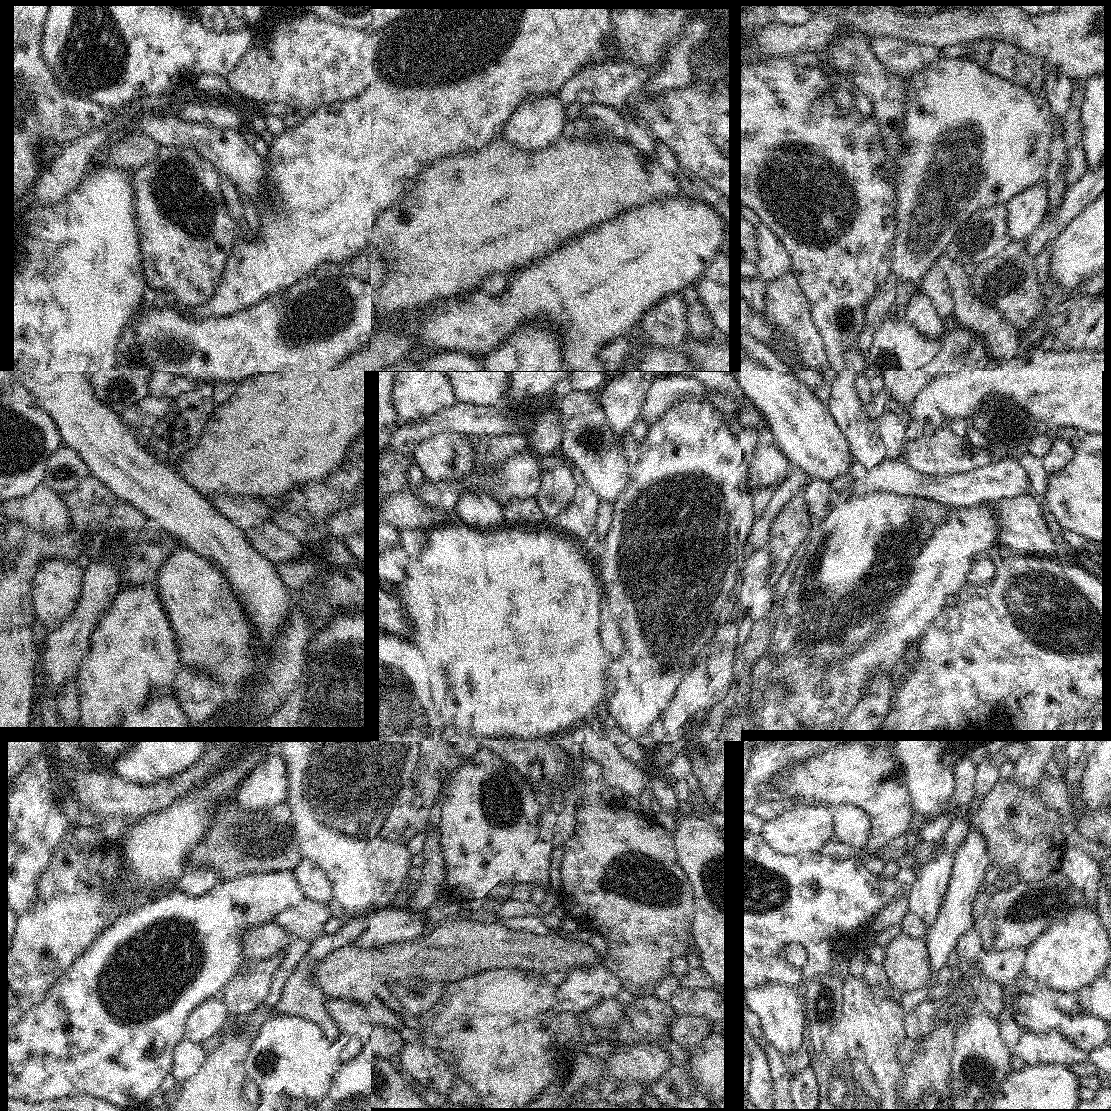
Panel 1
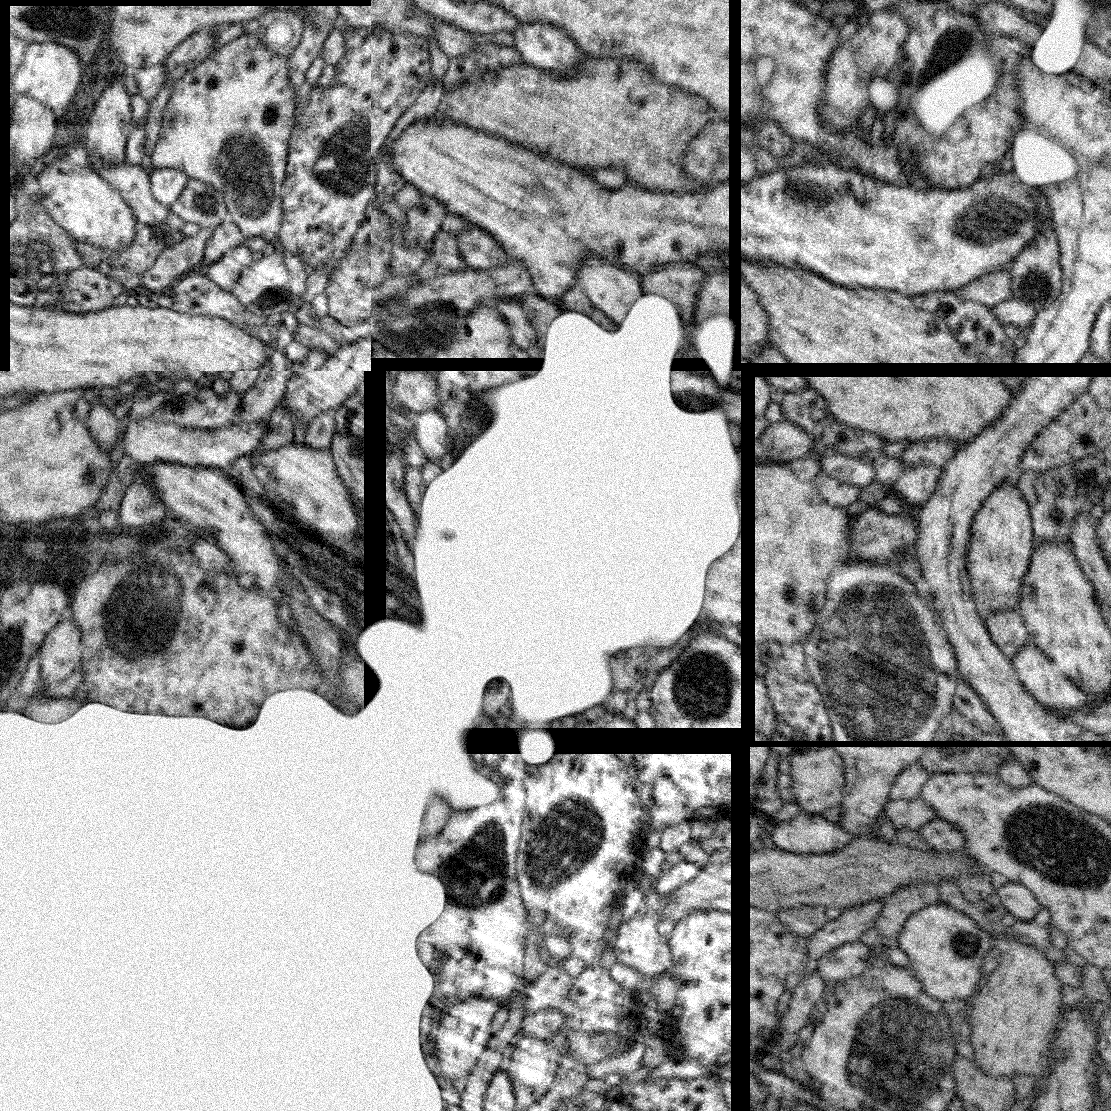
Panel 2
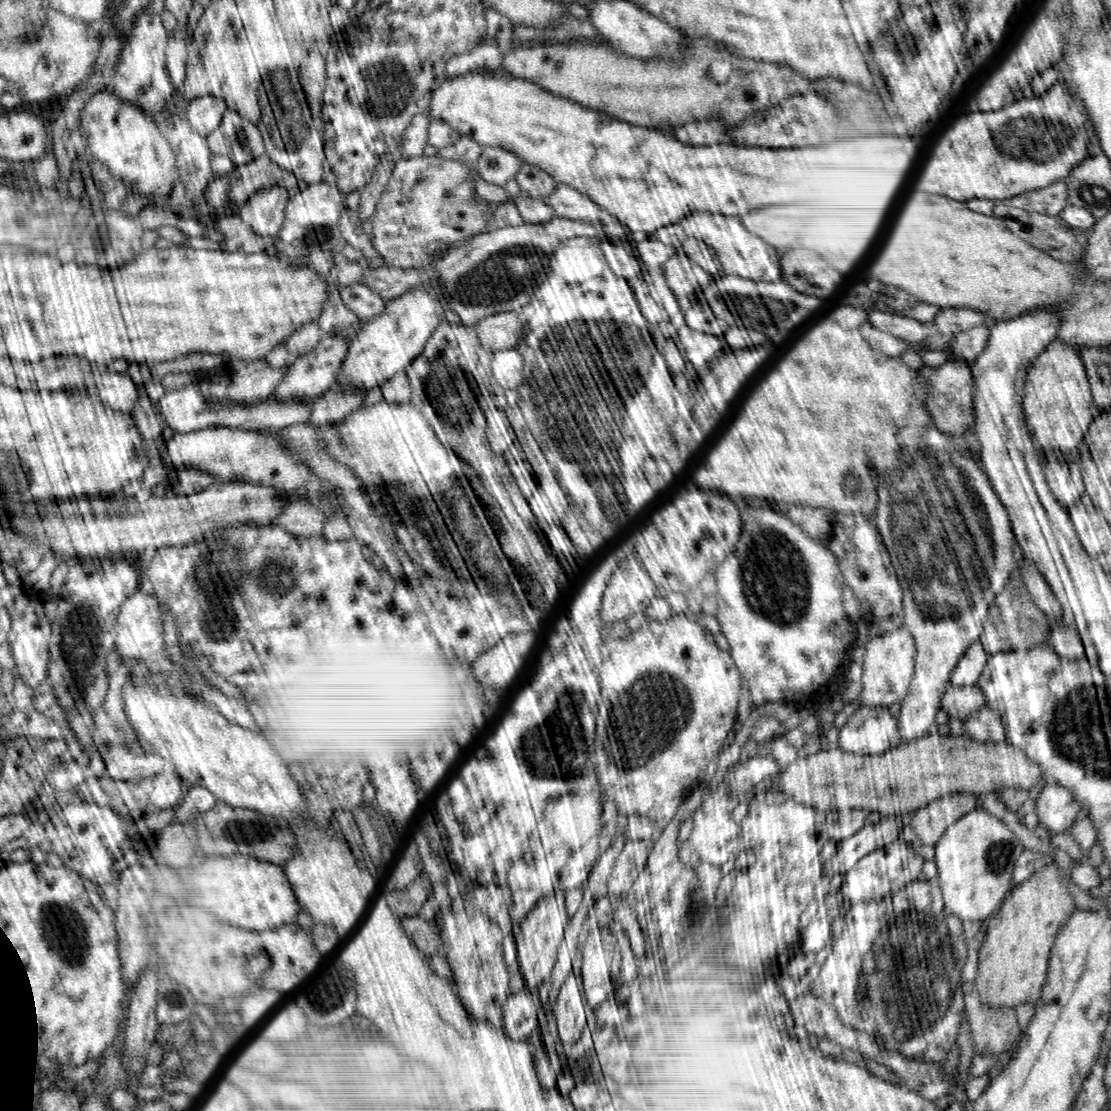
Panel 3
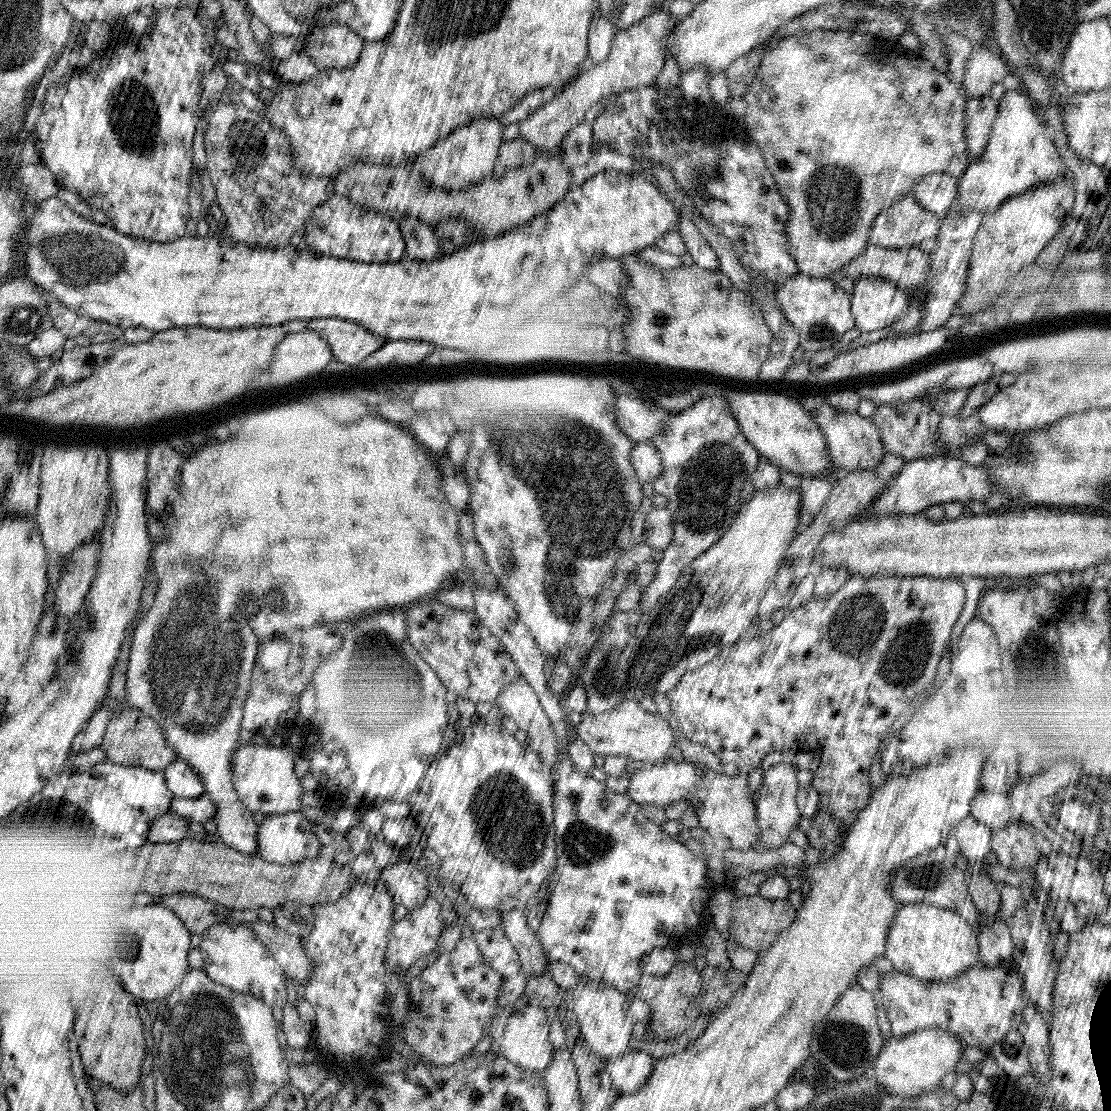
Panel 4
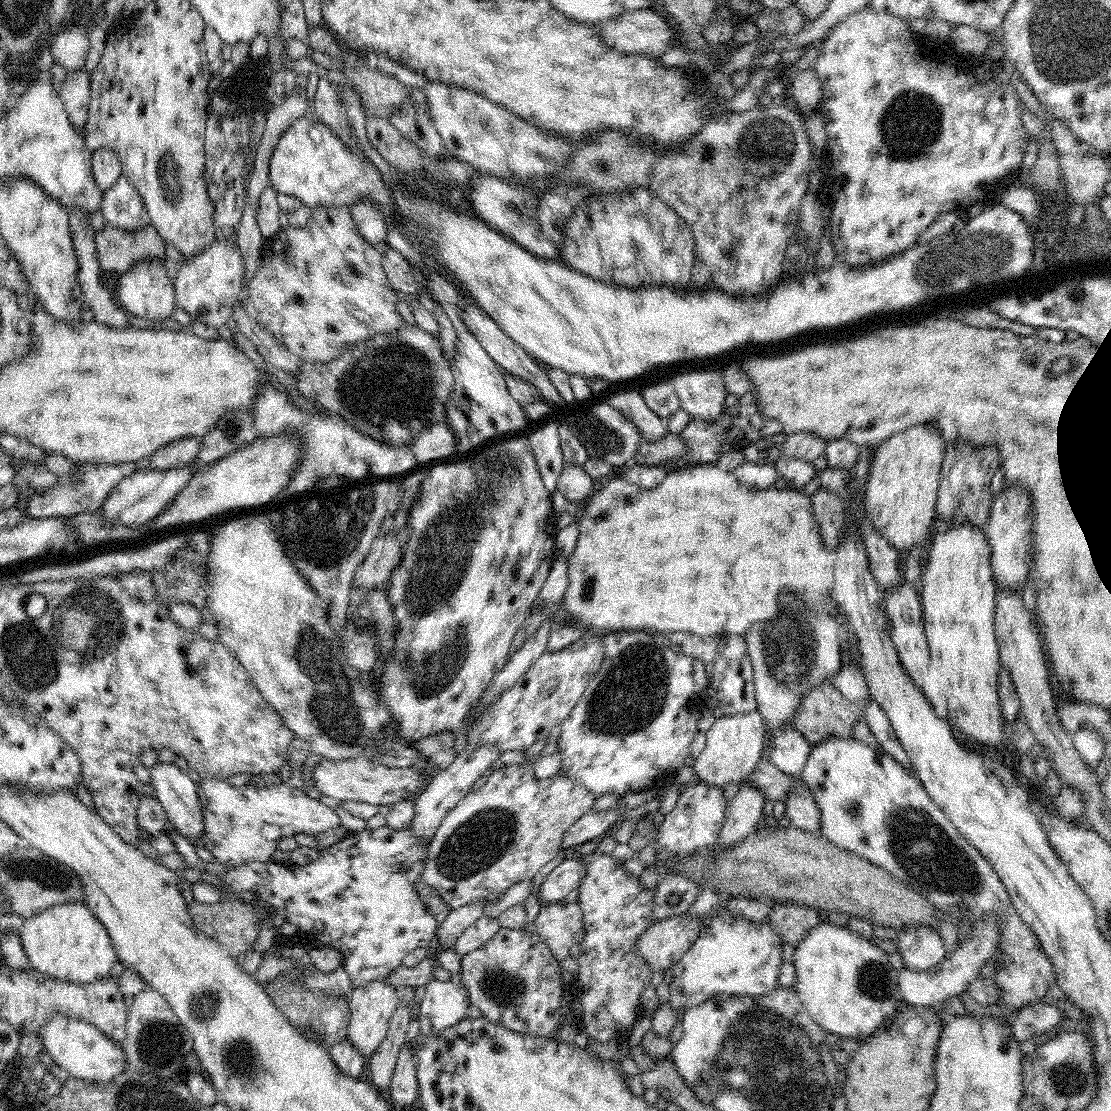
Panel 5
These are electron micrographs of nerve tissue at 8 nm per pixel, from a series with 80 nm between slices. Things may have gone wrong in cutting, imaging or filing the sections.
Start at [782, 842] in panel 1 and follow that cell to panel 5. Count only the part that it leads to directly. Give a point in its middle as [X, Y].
[231, 811]

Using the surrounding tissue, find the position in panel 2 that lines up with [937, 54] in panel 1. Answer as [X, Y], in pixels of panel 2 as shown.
[258, 27]

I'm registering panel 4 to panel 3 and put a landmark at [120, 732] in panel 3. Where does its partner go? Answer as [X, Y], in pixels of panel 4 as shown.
[1006, 762]

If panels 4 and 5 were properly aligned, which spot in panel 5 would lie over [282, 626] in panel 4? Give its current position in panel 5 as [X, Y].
[719, 618]

